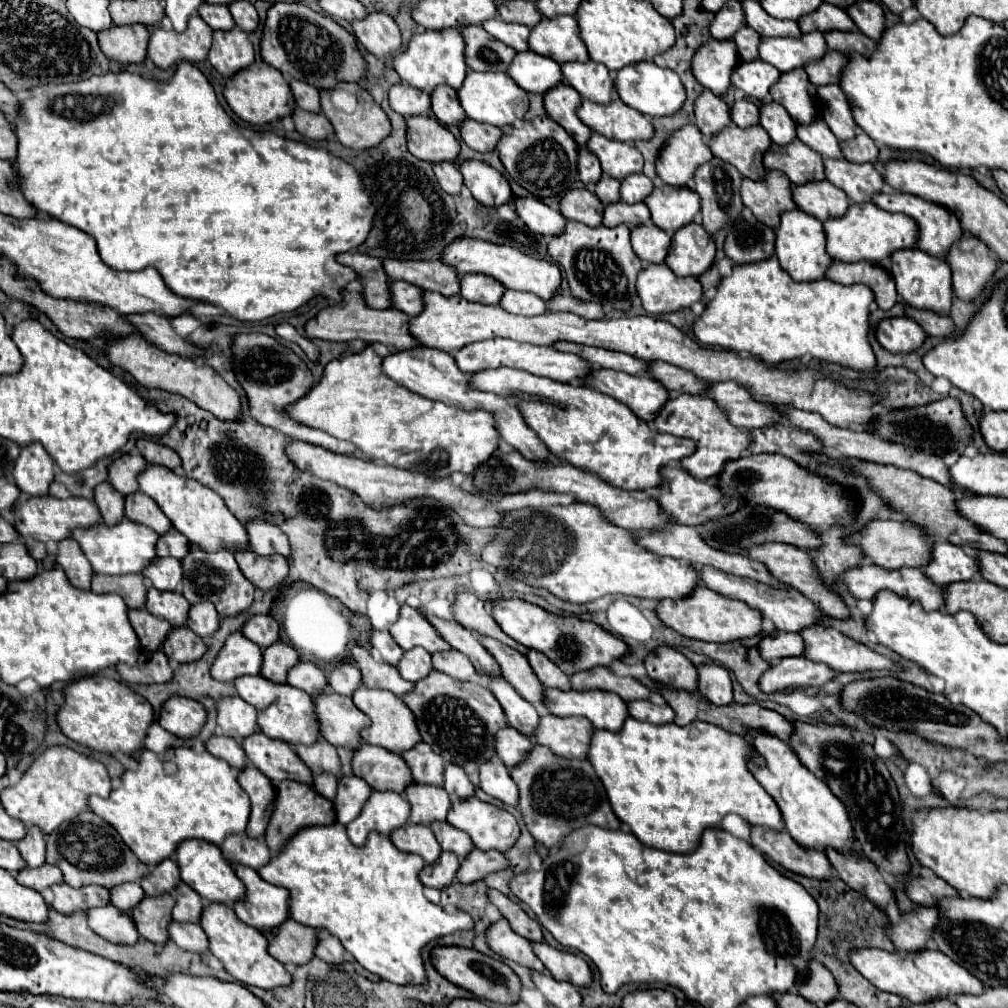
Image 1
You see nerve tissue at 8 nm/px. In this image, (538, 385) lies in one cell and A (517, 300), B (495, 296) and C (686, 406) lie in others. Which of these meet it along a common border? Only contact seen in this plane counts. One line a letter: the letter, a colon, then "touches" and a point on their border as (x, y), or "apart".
A: apart
B: apart
C: touches (677, 436)

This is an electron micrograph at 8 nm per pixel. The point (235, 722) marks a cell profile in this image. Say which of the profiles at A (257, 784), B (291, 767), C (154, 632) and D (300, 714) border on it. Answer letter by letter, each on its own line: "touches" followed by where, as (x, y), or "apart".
A: apart
B: touches (249, 735)
C: apart
D: touches (252, 706)

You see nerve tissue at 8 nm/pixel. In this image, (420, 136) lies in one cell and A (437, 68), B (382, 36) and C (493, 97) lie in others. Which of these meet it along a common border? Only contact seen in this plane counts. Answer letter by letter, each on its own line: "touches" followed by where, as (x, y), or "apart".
A: apart
B: apart
C: apart

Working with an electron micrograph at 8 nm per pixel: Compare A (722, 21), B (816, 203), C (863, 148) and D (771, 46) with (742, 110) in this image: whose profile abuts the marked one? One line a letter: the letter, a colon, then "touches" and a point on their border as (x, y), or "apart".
A: apart
B: apart
C: apart
D: apart

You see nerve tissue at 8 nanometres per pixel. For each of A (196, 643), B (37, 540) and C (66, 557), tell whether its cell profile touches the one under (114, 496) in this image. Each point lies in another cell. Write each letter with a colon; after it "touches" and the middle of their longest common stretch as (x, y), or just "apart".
A: apart
B: touches (98, 510)
C: apart

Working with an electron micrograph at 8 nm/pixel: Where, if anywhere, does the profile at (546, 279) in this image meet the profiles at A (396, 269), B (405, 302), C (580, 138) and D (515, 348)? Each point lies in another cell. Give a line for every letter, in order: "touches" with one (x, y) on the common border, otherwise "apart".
A: touches (451, 265)
B: apart
C: apart
D: apart

